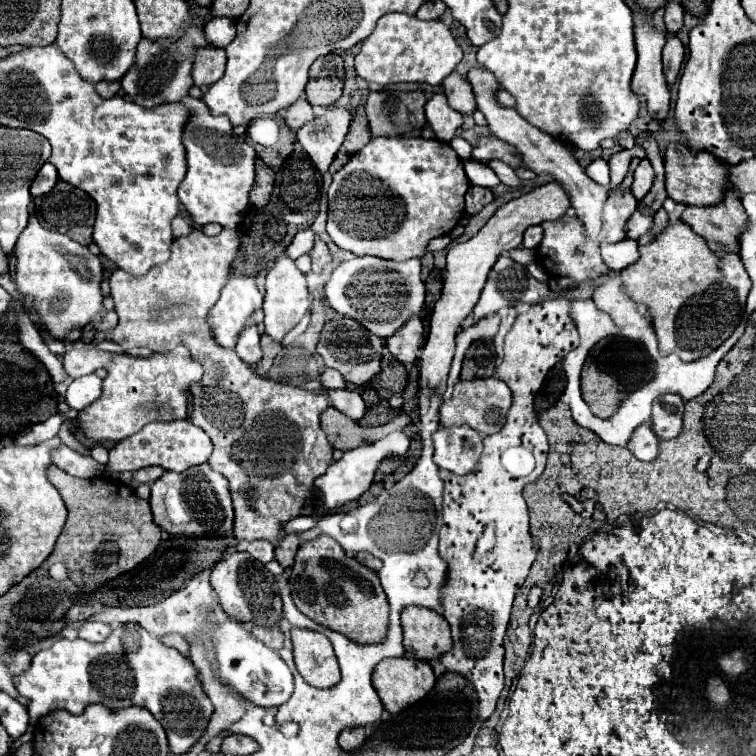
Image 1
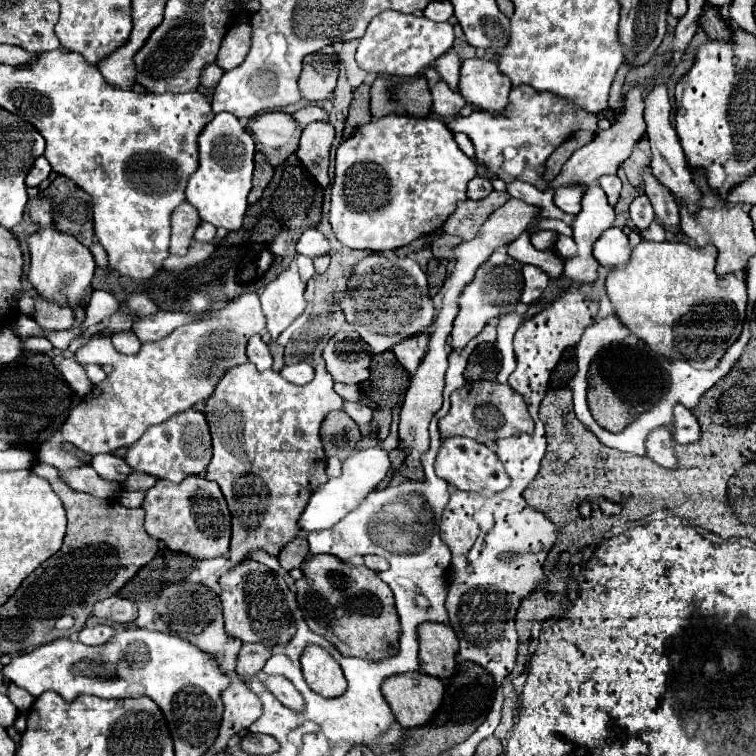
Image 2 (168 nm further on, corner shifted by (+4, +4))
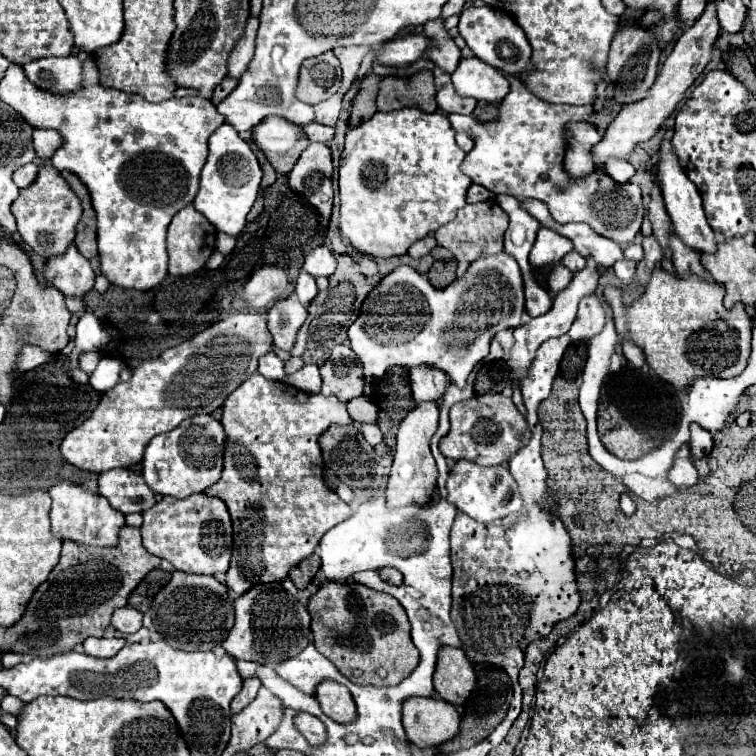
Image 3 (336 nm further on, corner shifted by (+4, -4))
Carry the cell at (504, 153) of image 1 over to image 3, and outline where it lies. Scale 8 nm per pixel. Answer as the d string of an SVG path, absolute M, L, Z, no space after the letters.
M506 74L506 78L510 92L498 106L498 120L480 122L473 115L448 115L456 133L465 132L476 138L474 148L462 162L462 172L470 176L474 184L494 194L510 194L520 202L524 202L524 198L544 202L558 224L586 222L596 234L618 244L630 244L644 220L640 186L632 182L616 184L604 170L594 170L584 178L568 178L564 170L564 128L568 122L588 122L592 106L548 104L536 98L517 76Z

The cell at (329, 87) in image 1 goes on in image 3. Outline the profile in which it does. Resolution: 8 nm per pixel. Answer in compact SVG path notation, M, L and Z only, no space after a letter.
M324 52L302 62L296 86L296 98L306 104L318 104L338 92L342 84L340 62L334 52Z

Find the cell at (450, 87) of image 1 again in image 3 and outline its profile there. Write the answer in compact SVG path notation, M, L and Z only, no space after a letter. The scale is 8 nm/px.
M444 18L426 22L424 34L428 34L428 38L432 38L432 50L428 50L428 58L432 62L436 62L442 70L452 74L460 62L460 48L450 38L450 34L444 26Z

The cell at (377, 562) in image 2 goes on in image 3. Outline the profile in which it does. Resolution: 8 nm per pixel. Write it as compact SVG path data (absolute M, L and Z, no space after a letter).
M382 568L380 570L380 578L392 586L400 586L402 584L402 574L394 568Z

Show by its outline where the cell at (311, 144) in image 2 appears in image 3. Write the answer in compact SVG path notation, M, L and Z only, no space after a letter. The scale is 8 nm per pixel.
M312 142L288 174L288 186L300 194L310 206L314 206L324 218L332 214L332 158L330 148L320 142Z

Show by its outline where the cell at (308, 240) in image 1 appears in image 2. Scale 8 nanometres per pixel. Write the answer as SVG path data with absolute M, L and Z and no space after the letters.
M308 228L302 232L300 240L296 242L296 252L316 258L320 254L328 254L330 246L328 246L328 240L316 228Z

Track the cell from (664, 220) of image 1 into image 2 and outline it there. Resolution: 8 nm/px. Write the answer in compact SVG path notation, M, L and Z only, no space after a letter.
M655 218L648 229L639 232L642 239L655 242L663 242L667 239L666 231Z

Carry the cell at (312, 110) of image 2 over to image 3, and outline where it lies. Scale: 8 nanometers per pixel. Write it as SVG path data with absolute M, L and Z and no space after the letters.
M312 122L312 124L304 126L304 132L310 138L310 142L324 142L324 144L328 144L334 138L334 128L318 124L318 122Z

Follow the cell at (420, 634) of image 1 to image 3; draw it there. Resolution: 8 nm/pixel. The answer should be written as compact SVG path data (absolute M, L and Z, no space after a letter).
M442 648L434 672L436 694L454 706L460 706L468 700L474 688L476 688L476 674L464 650Z

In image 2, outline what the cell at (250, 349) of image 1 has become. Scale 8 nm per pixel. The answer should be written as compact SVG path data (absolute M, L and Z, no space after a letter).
M252 336L252 338L248 340L246 354L248 354L248 360L250 360L252 364L256 364L256 368L258 368L260 372L272 368L272 356L270 356L268 346L262 342L260 336Z

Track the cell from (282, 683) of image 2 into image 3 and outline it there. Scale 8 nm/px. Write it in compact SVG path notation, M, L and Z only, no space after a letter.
M300 712L296 716L296 726L304 734L304 738L308 740L310 746L322 746L324 744L326 730L324 730L324 724L316 716L306 714L306 712Z

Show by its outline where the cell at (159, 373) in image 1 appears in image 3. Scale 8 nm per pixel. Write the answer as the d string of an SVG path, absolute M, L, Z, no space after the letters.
M234 314L212 324L210 328L182 342L180 346L168 348L156 360L142 362L138 368L132 370L132 378L128 382L120 382L118 386L108 390L92 416L78 428L68 432L68 436L64 438L60 446L64 460L78 466L80 470L96 474L114 468L130 468L142 462L144 450L154 436L170 432L188 416L212 414L248 376L258 370L258 358L268 352L272 352L272 336L266 326L264 314Z

